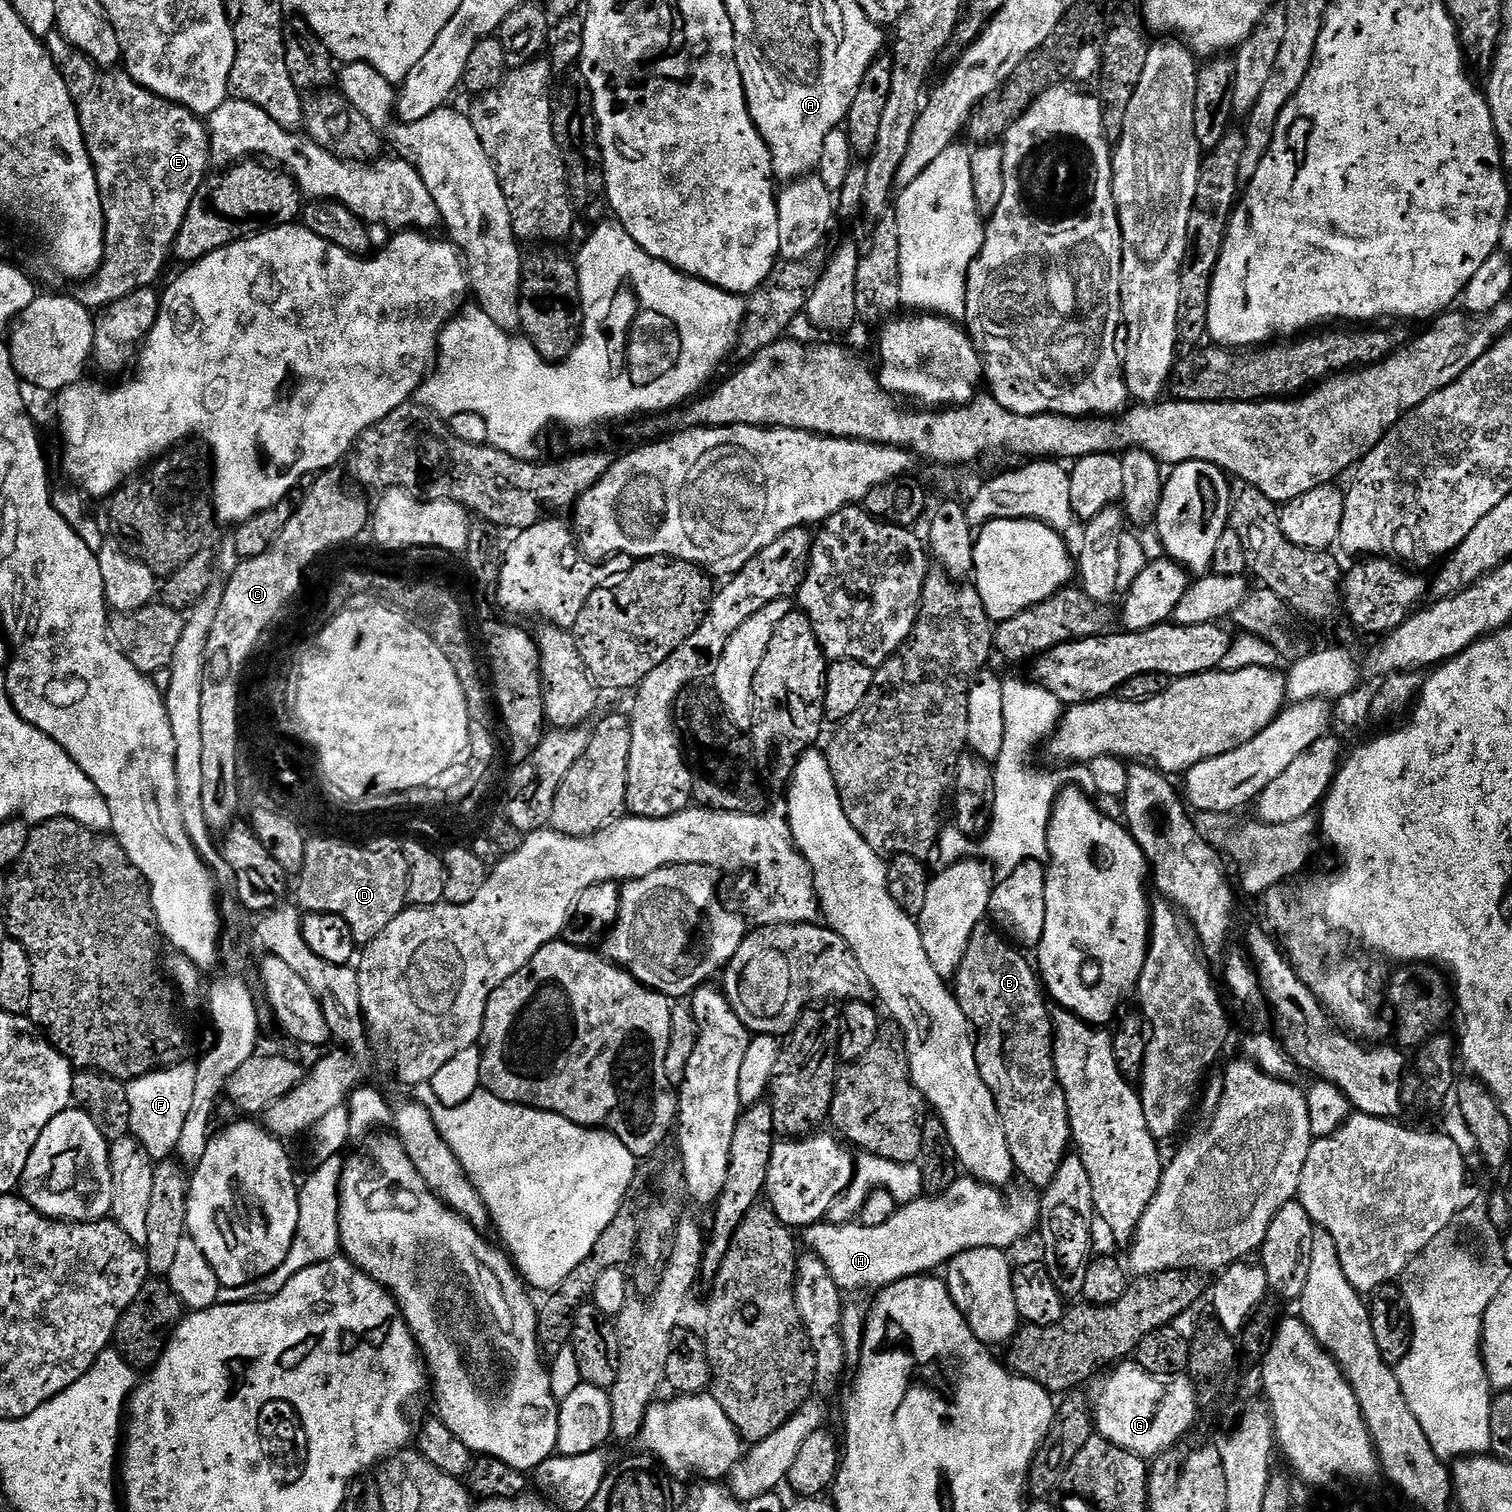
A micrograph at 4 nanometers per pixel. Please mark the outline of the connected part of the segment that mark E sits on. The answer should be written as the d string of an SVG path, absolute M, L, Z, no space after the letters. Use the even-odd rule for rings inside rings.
M59 31L48 33L46 47L57 65L62 66L68 89L76 101L92 165L96 167L105 219L105 257L92 282L96 284L89 283L87 287L89 294L97 296L100 304L105 306L122 299L128 291L150 288L157 283L155 280L171 257L178 230L188 217L190 202L194 202L197 188L207 179L212 164L210 136L207 125L191 115L187 108L166 106L165 101L135 84L127 74L115 76L115 71L101 70L80 49L68 43Z

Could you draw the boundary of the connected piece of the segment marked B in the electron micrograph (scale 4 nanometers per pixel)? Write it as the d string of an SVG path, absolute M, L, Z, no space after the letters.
M984 922L979 924L970 938L969 948L954 977L954 995L966 1014L969 1025L978 1033L975 1037L976 1065L983 1082L996 1100L1015 1171L1020 1176L1024 1175L1034 1187L1044 1190L1058 1174L1073 1143L1066 1098L1052 1061L1054 1027L1052 1028L1052 1020L1048 1017L1048 1008L1044 1005L1046 996L1037 969L1032 964L1031 968L1027 958L1022 953L1015 952L1016 948L999 931L991 932L987 926L989 925Z

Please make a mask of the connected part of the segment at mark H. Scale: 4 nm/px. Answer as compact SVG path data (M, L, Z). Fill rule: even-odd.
M964 1174L941 1196L919 1198L897 1207L885 1224L821 1222L803 1229L802 1240L804 1236L815 1258L825 1264L845 1293L875 1284L897 1284L909 1276L935 1273L935 1268L943 1269L963 1252L979 1248L1012 1250L1023 1236L1035 1233L1041 1223L1041 1201L1036 1196L1007 1200L1003 1194L999 1187Z

